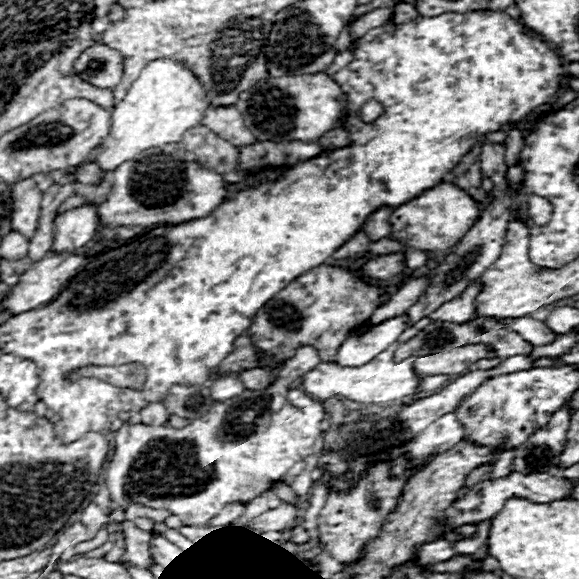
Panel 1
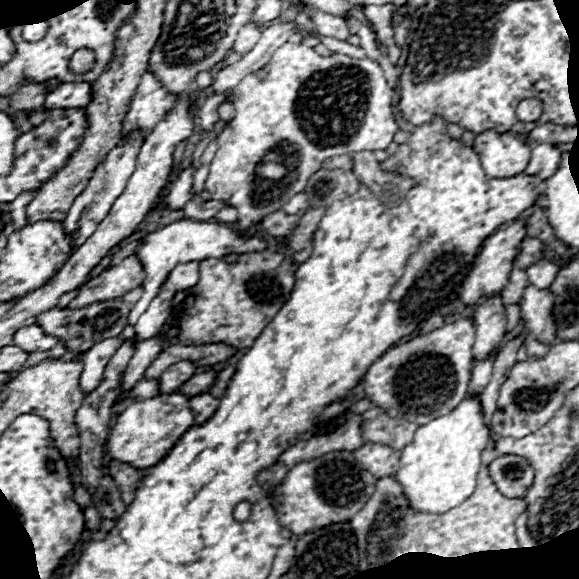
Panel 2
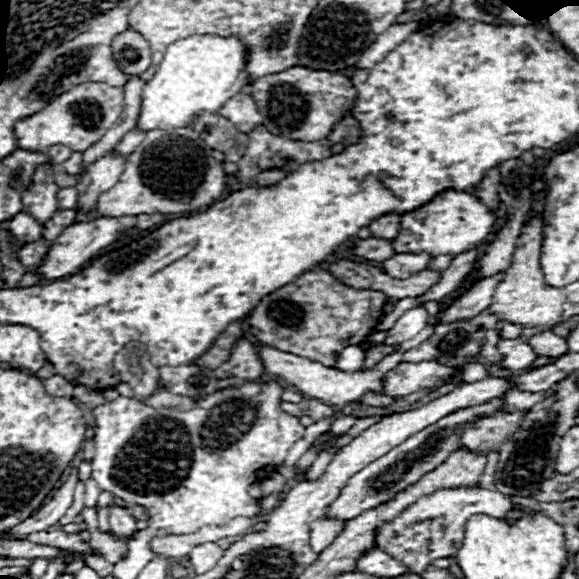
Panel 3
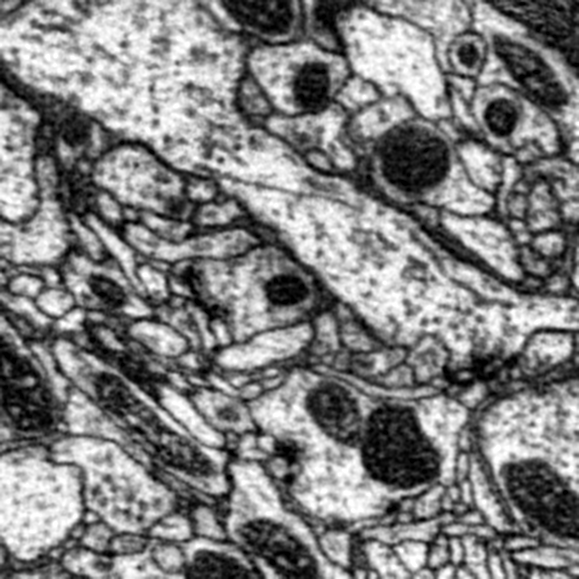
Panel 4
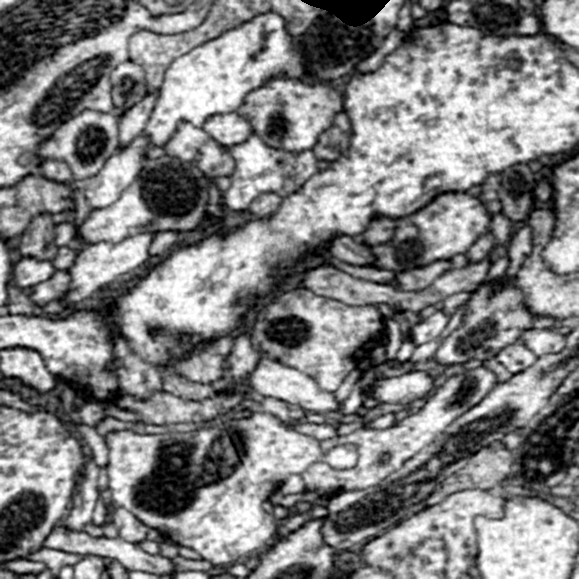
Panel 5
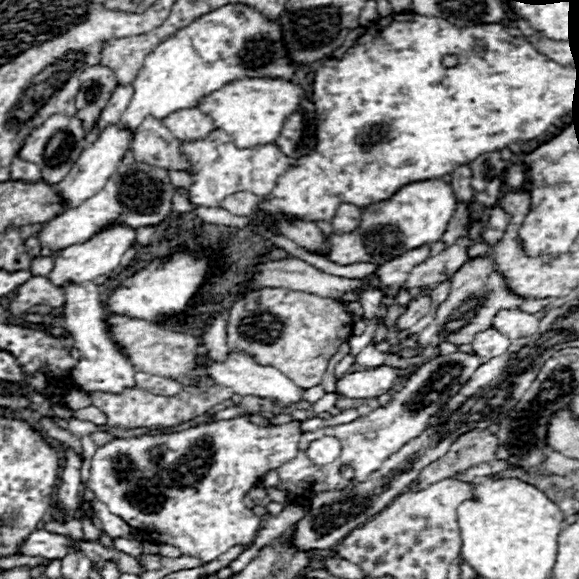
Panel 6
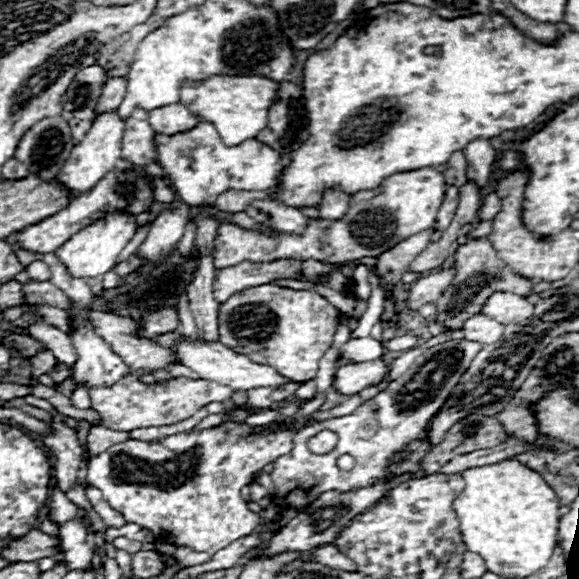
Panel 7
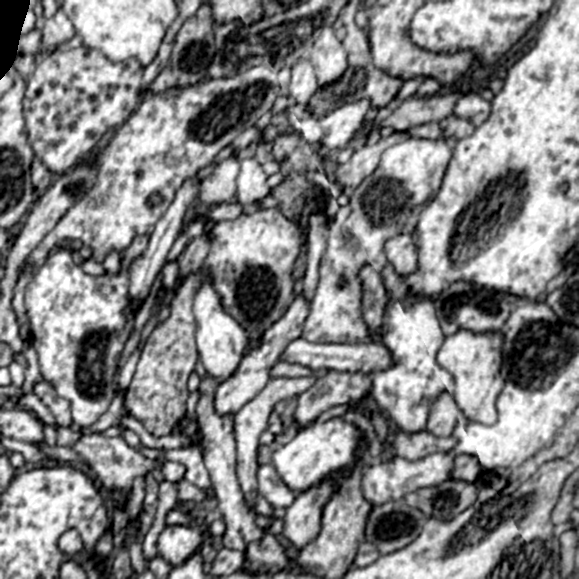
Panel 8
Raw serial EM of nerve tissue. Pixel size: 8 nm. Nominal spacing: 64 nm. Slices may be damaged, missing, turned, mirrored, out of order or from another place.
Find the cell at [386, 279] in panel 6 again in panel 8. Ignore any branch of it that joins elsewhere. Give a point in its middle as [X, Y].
[363, 160]

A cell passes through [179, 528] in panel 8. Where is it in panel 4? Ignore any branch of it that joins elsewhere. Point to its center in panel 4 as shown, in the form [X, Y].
[546, 350]

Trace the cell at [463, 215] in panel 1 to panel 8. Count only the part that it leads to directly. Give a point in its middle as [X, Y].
[408, 175]

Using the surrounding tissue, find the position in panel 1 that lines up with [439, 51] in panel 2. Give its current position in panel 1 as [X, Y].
[45, 494]

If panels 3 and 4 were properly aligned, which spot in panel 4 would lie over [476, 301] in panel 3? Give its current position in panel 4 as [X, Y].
[97, 254]

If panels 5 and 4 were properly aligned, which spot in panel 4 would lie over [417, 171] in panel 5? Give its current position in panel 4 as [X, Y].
[171, 122]

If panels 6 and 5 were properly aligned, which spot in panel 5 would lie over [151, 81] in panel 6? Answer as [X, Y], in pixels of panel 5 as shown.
[185, 80]

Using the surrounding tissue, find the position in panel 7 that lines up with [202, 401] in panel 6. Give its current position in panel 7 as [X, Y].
[199, 397]

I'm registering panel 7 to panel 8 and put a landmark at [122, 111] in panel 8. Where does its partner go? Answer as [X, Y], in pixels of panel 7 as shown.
[403, 490]

